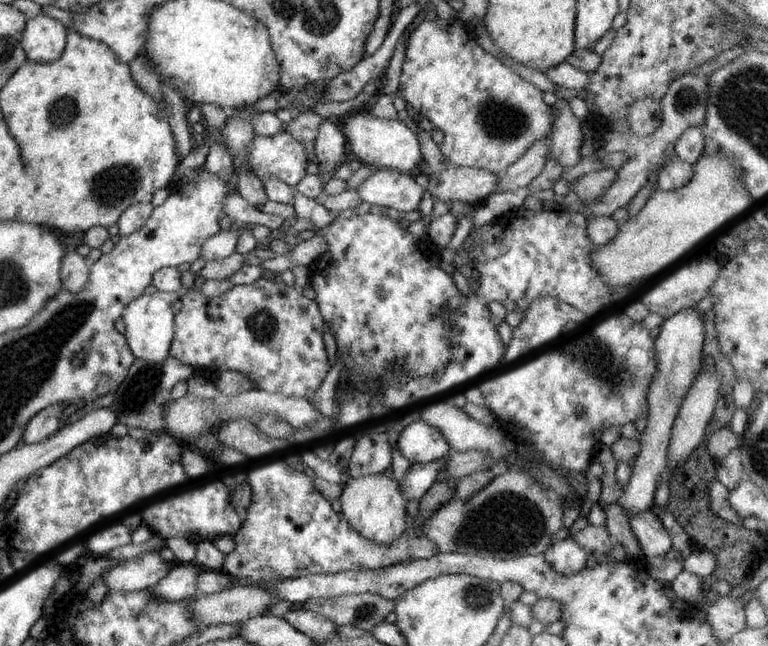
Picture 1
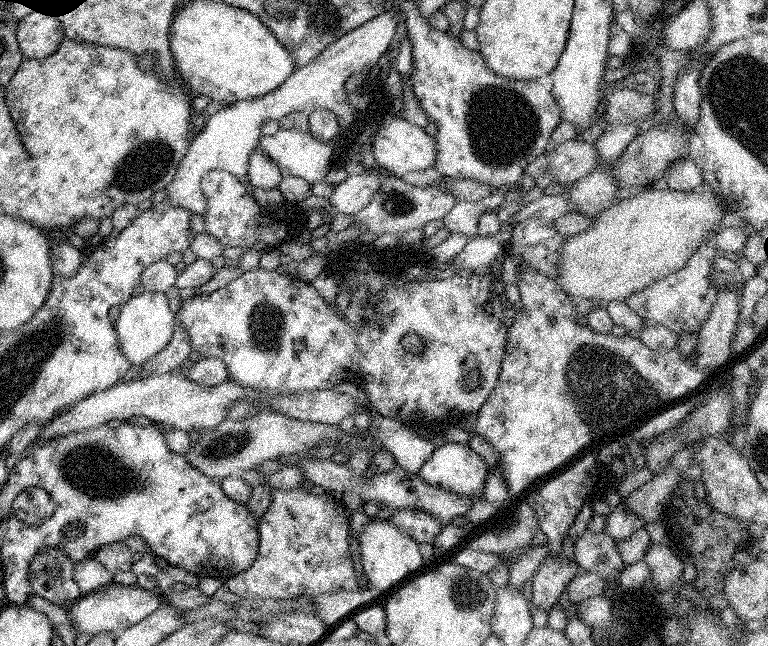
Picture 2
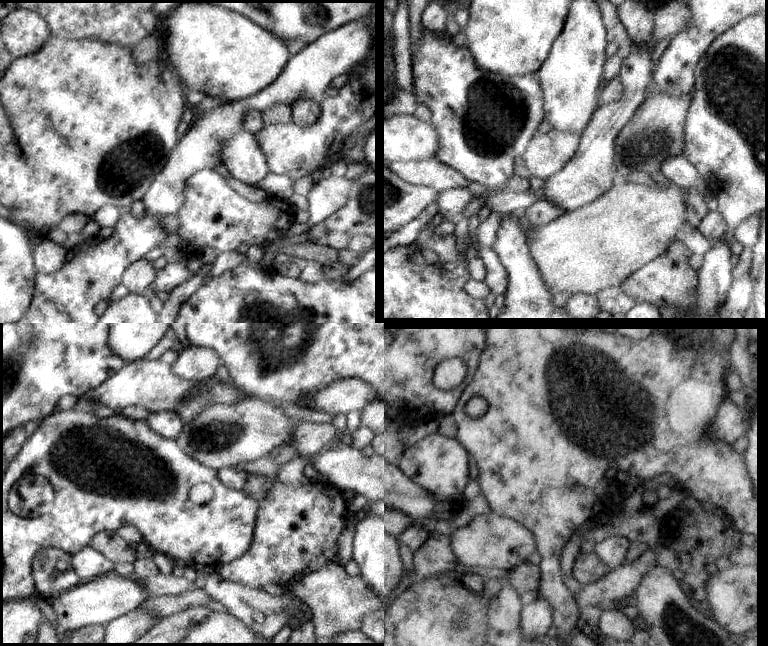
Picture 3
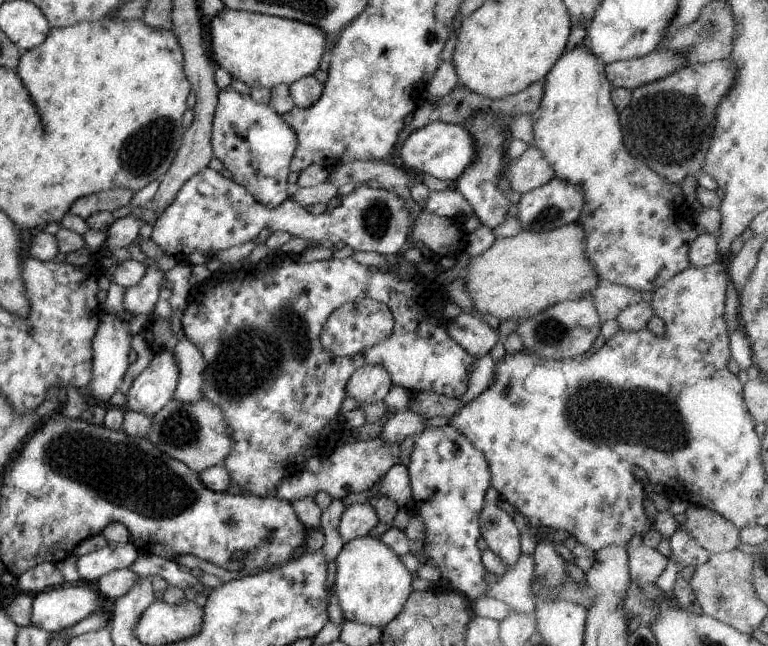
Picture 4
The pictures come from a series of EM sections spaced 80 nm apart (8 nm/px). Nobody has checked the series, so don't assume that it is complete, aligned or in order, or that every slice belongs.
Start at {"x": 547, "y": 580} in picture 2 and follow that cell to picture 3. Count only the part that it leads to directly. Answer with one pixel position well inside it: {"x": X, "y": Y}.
{"x": 536, "y": 618}

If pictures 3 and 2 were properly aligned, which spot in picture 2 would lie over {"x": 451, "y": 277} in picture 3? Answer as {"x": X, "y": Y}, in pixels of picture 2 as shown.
{"x": 461, "y": 292}

